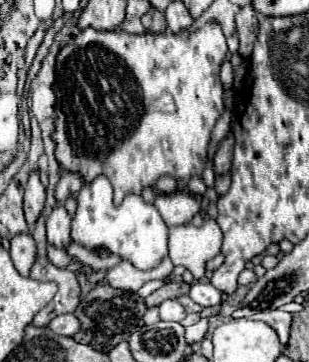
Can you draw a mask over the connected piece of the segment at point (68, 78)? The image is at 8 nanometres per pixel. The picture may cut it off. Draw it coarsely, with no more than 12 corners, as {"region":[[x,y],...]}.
{"region":[[218,22],[78,32],[50,138],[116,202],[202,176]]}

